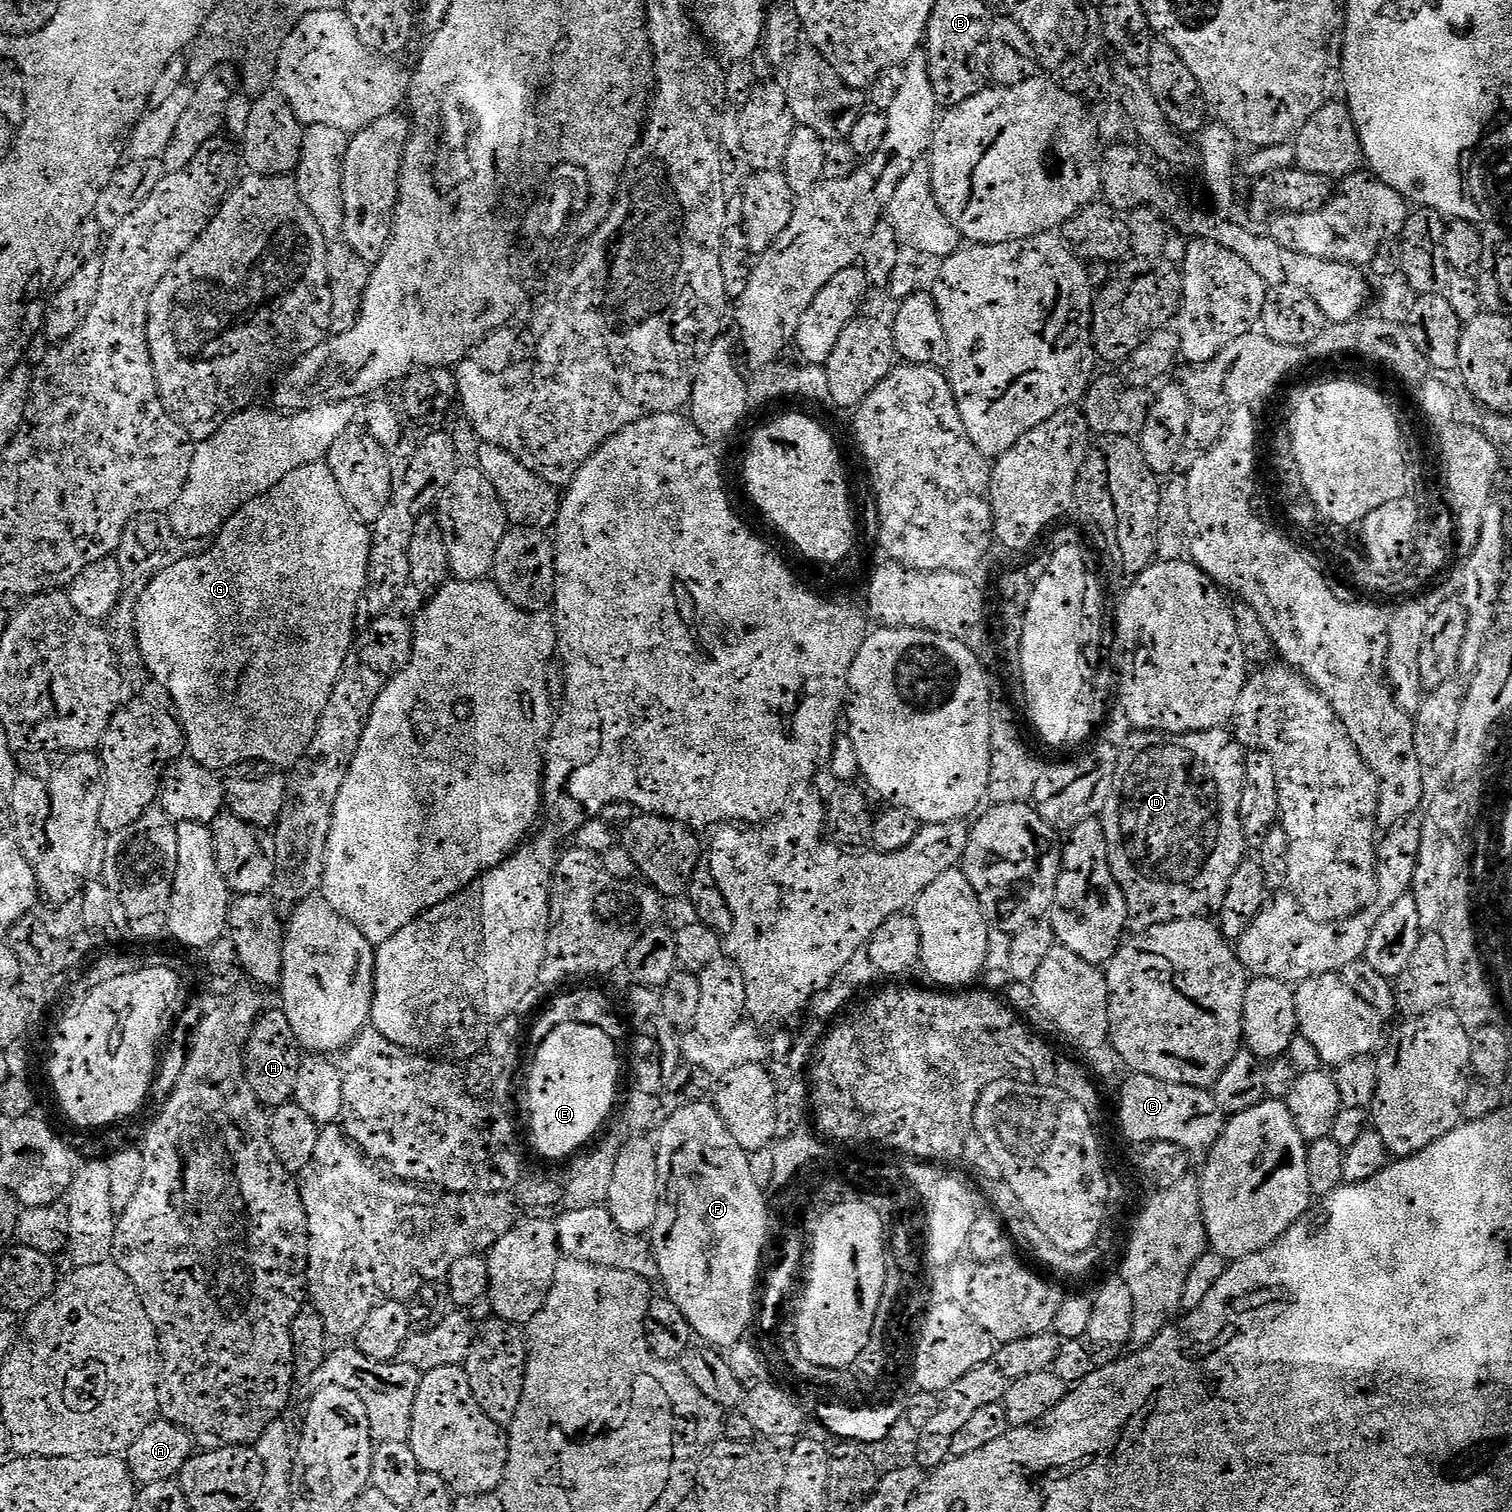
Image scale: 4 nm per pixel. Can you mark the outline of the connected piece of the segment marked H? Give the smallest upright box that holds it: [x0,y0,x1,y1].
[246,1011,302,1110]

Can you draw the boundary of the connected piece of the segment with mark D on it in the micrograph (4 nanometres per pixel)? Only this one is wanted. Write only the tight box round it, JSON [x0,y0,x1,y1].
[1108,730,1218,880]

